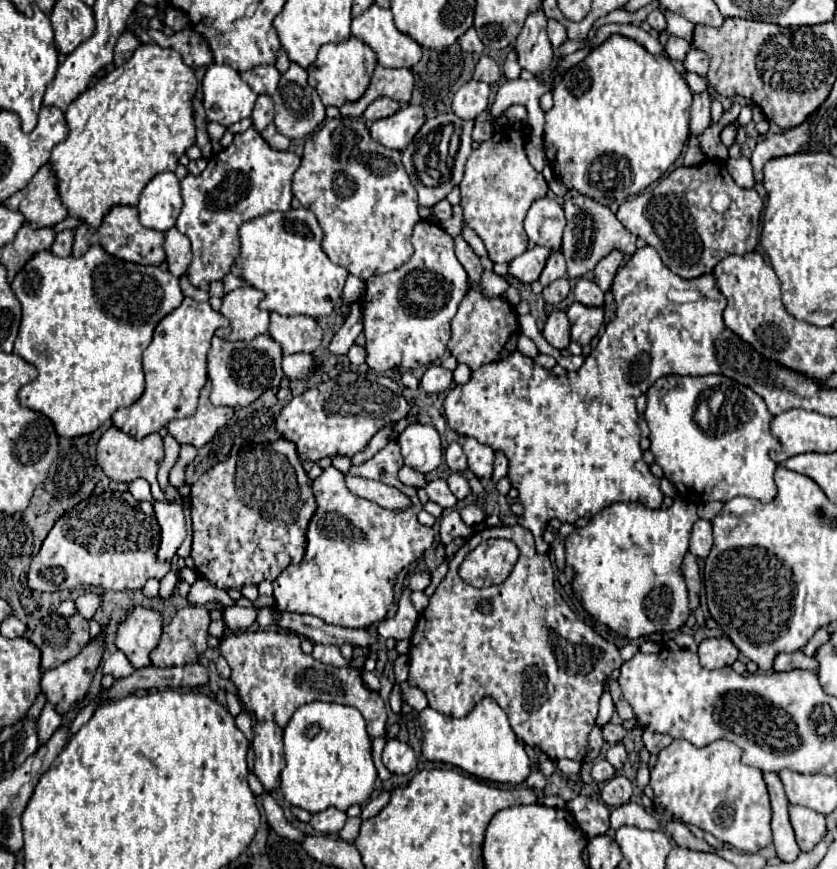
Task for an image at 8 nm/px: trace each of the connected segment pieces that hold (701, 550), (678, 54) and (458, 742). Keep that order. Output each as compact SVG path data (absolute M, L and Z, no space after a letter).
M697 519L693 529L691 529L691 541L689 541L689 551L695 557L707 557L713 545L713 529L711 529L711 521L705 519Z
M671 35L671 37L669 37L669 43L667 43L667 47L665 47L665 53L669 55L671 61L683 61L685 55L689 53L689 43L687 43L685 39L681 39L681 37Z
M483 697L463 719L447 717L427 707L419 713L419 723L423 731L423 757L427 761L449 763L475 777L509 785L523 783L531 773L531 759L523 743L515 737L507 715L491 697Z

